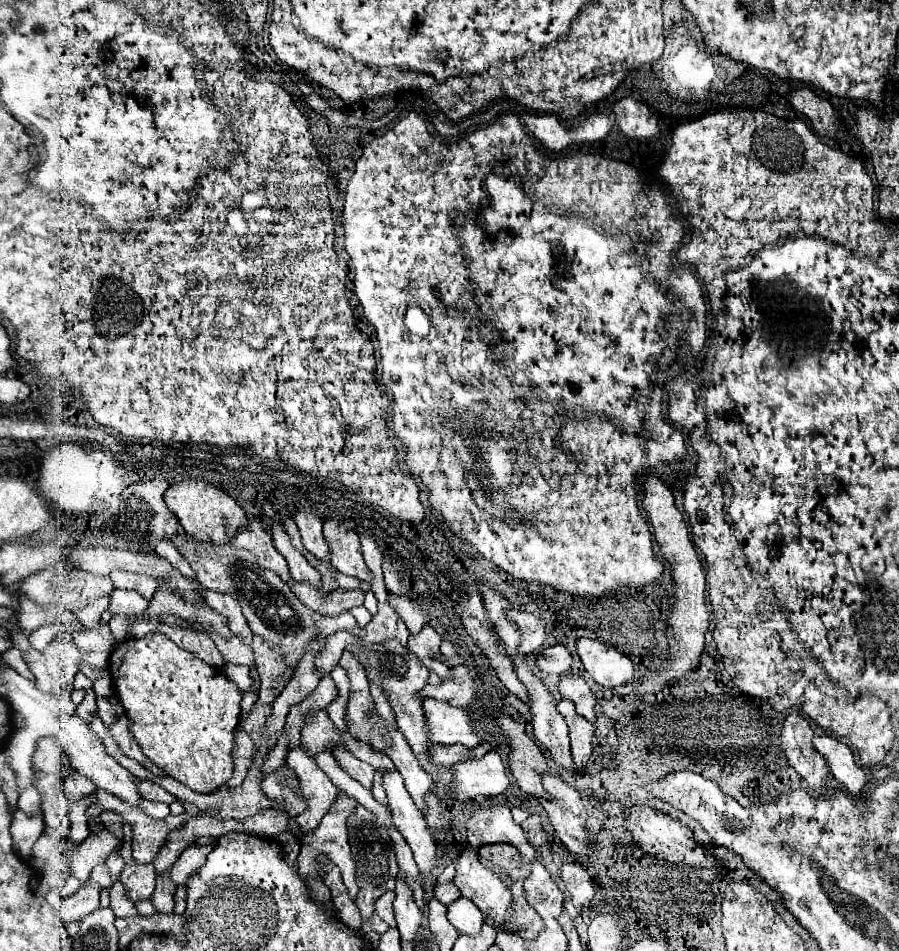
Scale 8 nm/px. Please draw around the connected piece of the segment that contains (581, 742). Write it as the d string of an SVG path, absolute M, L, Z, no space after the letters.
M557 706L557 712L565 718L565 722L569 726L573 760L575 760L575 766L581 768L591 756L591 734L593 734L595 726L591 722L587 722L585 718L581 718L575 712L575 706Z

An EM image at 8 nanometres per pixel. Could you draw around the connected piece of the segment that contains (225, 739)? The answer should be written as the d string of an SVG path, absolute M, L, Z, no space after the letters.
M147 634L143 636L143 656L111 656L109 672L131 720L131 732L149 760L195 792L213 792L229 780L241 690L227 680L221 668L213 668L191 652L177 648L163 634Z

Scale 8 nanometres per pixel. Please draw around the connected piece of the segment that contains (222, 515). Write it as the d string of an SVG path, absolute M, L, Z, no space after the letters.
M183 480L183 482L171 484L163 498L171 508L171 512L179 518L185 532L193 536L197 542L227 544L239 530L249 526L247 514L233 498L229 498L229 494L225 494L221 488L207 484L203 480Z

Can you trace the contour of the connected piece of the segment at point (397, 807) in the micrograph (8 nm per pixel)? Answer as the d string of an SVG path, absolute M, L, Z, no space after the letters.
M395 768L383 772L383 788L389 800L389 808L393 812L393 824L397 826L397 830L401 830L403 838L411 846L415 862L421 870L421 878L427 880L431 876L437 850L429 826L421 810L415 806L409 792L405 790L403 778Z

